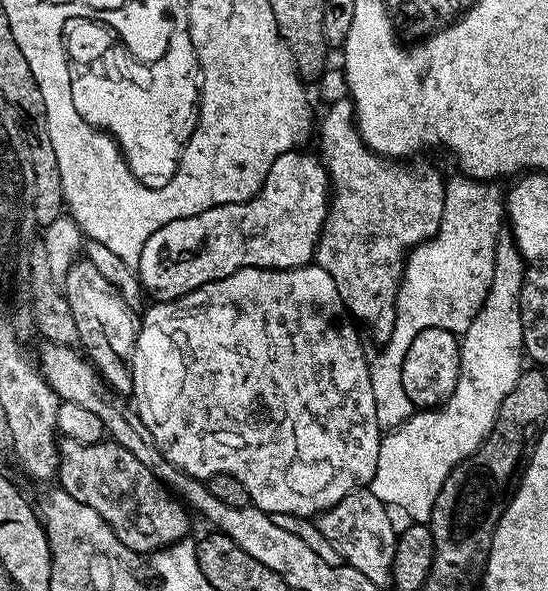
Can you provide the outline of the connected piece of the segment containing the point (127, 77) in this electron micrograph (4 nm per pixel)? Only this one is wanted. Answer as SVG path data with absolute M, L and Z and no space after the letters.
M71 17L67 20L63 42L68 56L71 101L75 101L79 117L97 130L113 136L131 173L144 187L162 187L176 179L185 142L192 139L193 132L198 130L199 64L193 48L192 30L173 30L167 53L163 53L163 57L155 63L131 62L129 50L117 34L109 30L106 23L97 23L92 17Z

